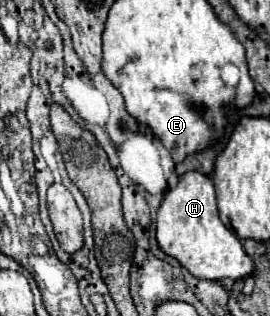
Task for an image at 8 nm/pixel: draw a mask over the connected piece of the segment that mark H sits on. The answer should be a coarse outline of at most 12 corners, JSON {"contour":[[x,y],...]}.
{"contour":[[184,173],[156,239],[198,279],[238,281],[254,261],[218,217],[212,179]]}

